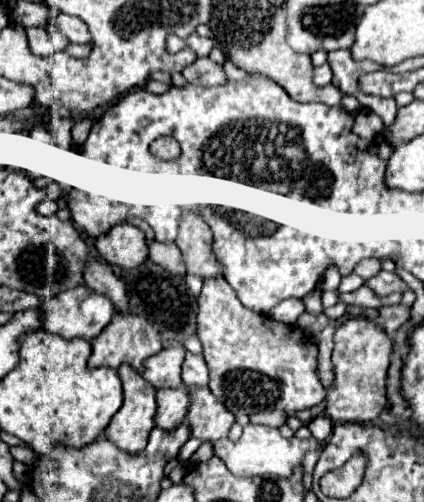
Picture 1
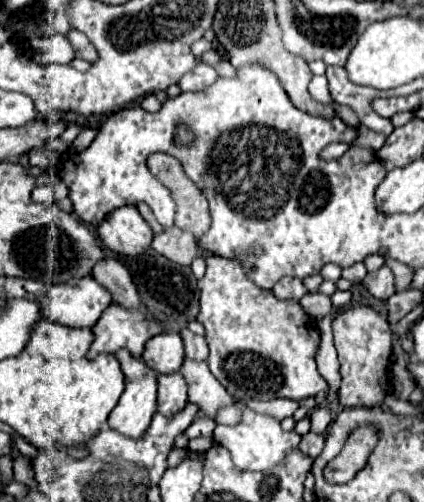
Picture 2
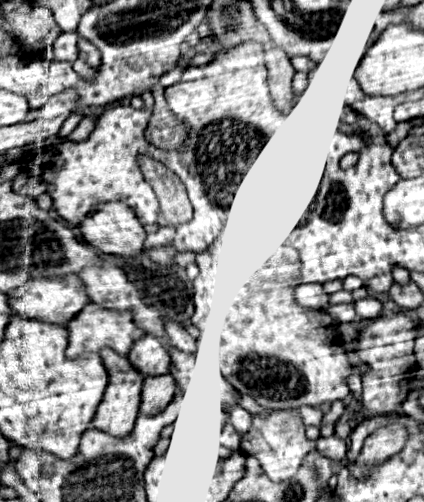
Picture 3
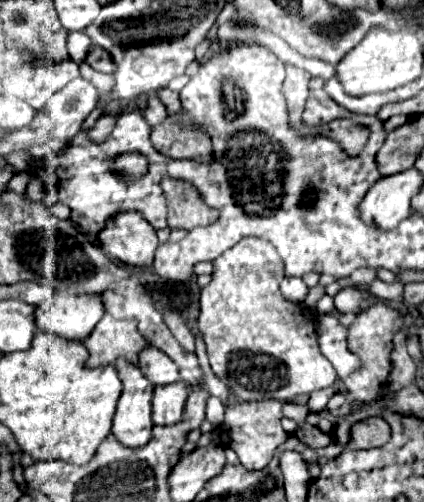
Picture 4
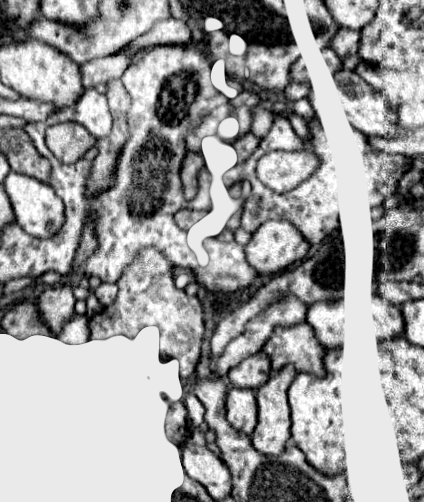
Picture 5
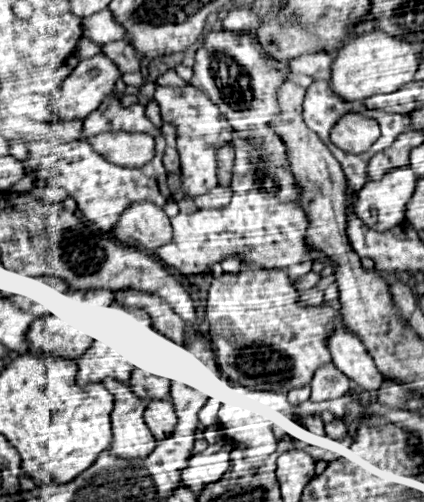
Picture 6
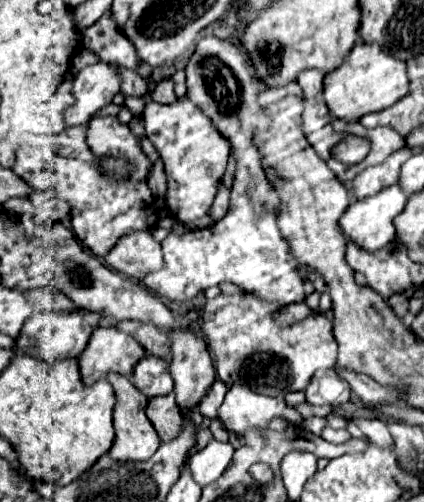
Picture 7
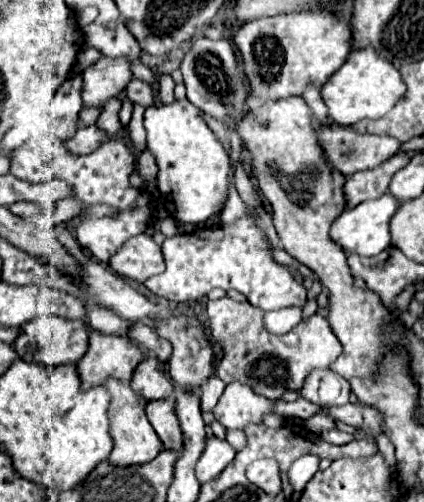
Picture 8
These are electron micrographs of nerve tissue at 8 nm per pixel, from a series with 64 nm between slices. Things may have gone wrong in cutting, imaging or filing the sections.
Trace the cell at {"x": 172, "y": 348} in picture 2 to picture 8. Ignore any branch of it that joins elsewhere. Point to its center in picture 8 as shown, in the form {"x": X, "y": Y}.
{"x": 149, "y": 380}

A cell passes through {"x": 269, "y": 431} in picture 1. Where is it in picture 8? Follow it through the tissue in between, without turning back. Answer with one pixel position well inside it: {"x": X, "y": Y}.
{"x": 239, "y": 406}

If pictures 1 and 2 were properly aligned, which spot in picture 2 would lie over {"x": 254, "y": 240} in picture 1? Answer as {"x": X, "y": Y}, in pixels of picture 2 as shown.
{"x": 256, "y": 223}

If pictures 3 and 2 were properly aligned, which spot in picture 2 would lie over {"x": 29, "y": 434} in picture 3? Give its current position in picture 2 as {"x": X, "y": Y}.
{"x": 44, "y": 439}

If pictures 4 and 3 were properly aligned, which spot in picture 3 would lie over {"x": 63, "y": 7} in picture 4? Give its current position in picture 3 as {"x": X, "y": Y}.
{"x": 60, "y": 6}

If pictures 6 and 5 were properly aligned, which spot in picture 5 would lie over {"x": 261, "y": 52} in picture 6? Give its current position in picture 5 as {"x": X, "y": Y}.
{"x": 148, "y": 63}

